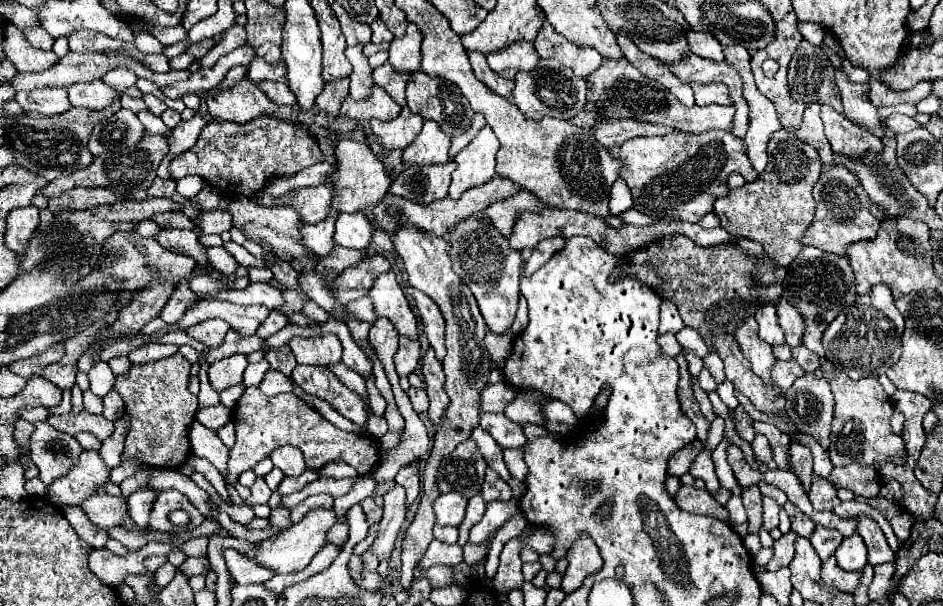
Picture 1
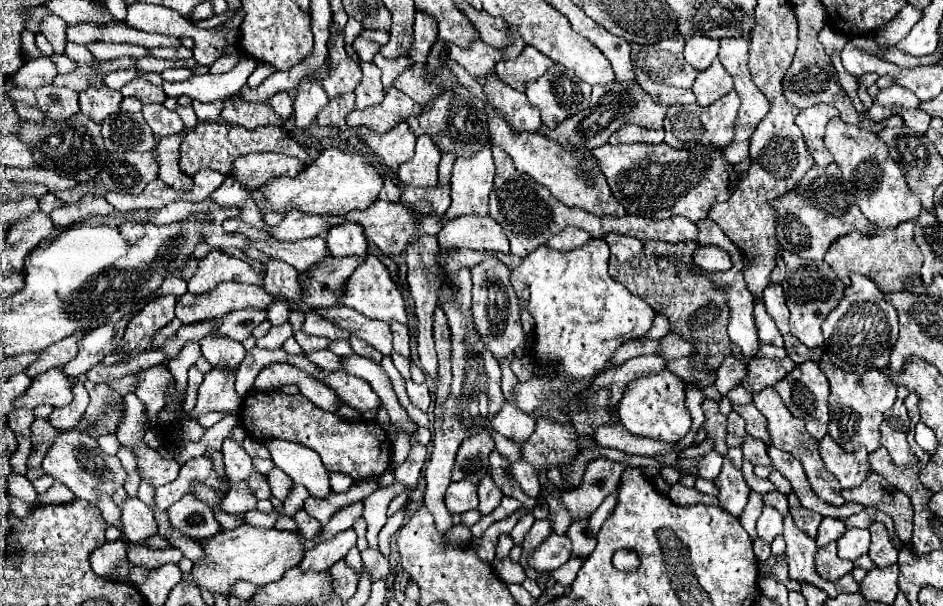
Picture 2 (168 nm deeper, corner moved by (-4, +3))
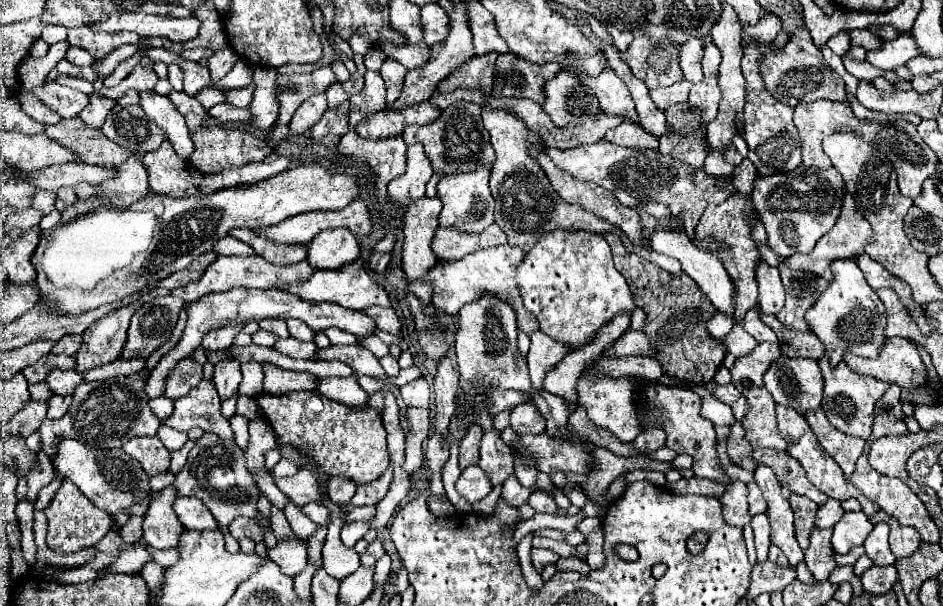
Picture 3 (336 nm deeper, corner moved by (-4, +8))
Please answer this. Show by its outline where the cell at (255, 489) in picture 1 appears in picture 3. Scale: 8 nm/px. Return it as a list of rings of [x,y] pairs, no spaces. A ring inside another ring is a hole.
[[[202,380],[186,396],[176,398],[172,414],[162,424],[180,432],[202,428],[204,432],[213,432],[220,438],[234,438],[228,418],[220,412],[220,396],[208,380]]]

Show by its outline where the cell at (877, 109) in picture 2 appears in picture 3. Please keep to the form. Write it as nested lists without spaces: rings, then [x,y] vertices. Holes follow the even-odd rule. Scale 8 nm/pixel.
[[[762,14],[760,22],[756,26],[744,26],[742,30],[742,40],[744,38],[752,38],[752,42],[756,42],[760,46],[760,74],[764,78],[764,86],[768,88],[768,92],[782,104],[788,106],[798,106],[798,104],[808,104],[820,98],[826,100],[840,100],[844,104],[848,104],[846,100],[846,90],[844,90],[844,80],[824,62],[822,52],[814,46],[810,34],[806,28],[796,30],[796,34],[792,36],[792,40],[782,48],[776,50],[772,48],[777,34],[781,31],[782,22],[778,16],[770,16],[770,14]]]

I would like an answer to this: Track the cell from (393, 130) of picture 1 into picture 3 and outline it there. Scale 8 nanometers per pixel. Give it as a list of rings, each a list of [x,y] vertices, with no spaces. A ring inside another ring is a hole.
[[[348,130],[338,144],[338,152],[338,156],[346,156],[370,166],[372,174],[376,176],[376,198],[384,206],[388,182],[406,170],[406,144],[402,136],[374,142],[360,138],[354,130]]]

